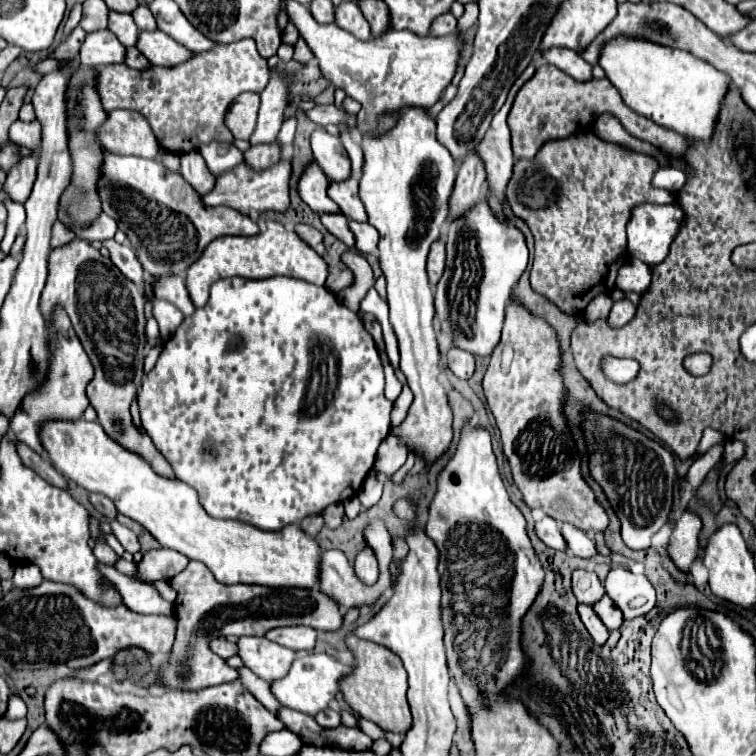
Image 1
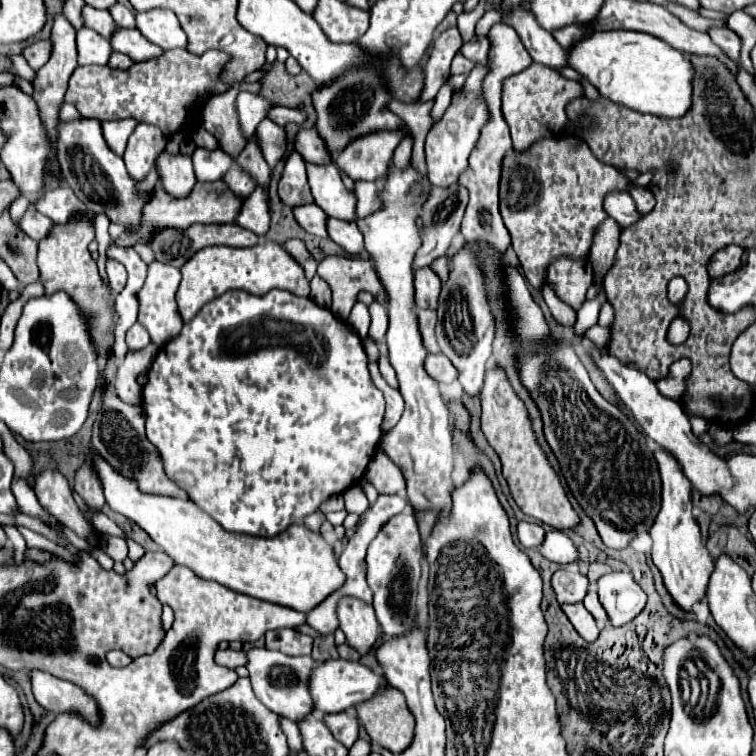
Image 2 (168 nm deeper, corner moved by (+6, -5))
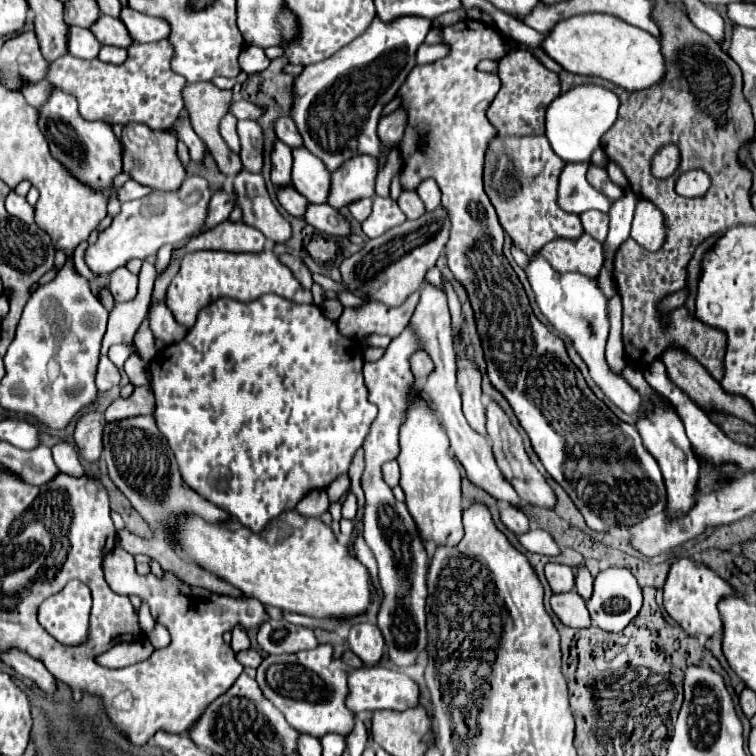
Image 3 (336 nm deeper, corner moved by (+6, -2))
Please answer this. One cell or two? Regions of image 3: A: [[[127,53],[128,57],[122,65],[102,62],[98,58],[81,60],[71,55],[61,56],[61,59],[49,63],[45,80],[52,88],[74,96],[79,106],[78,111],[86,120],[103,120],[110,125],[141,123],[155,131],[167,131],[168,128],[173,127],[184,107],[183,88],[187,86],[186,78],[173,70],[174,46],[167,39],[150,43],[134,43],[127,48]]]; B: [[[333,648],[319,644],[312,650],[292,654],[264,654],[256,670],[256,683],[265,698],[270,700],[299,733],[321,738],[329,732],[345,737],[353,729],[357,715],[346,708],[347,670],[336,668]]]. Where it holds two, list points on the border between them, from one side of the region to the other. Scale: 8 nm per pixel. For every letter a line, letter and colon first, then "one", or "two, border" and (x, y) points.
A: one
B: one

